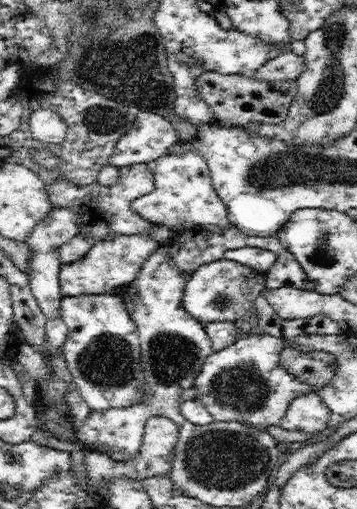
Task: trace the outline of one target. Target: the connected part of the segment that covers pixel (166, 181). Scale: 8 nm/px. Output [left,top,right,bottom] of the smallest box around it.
[131,147,230,229]

